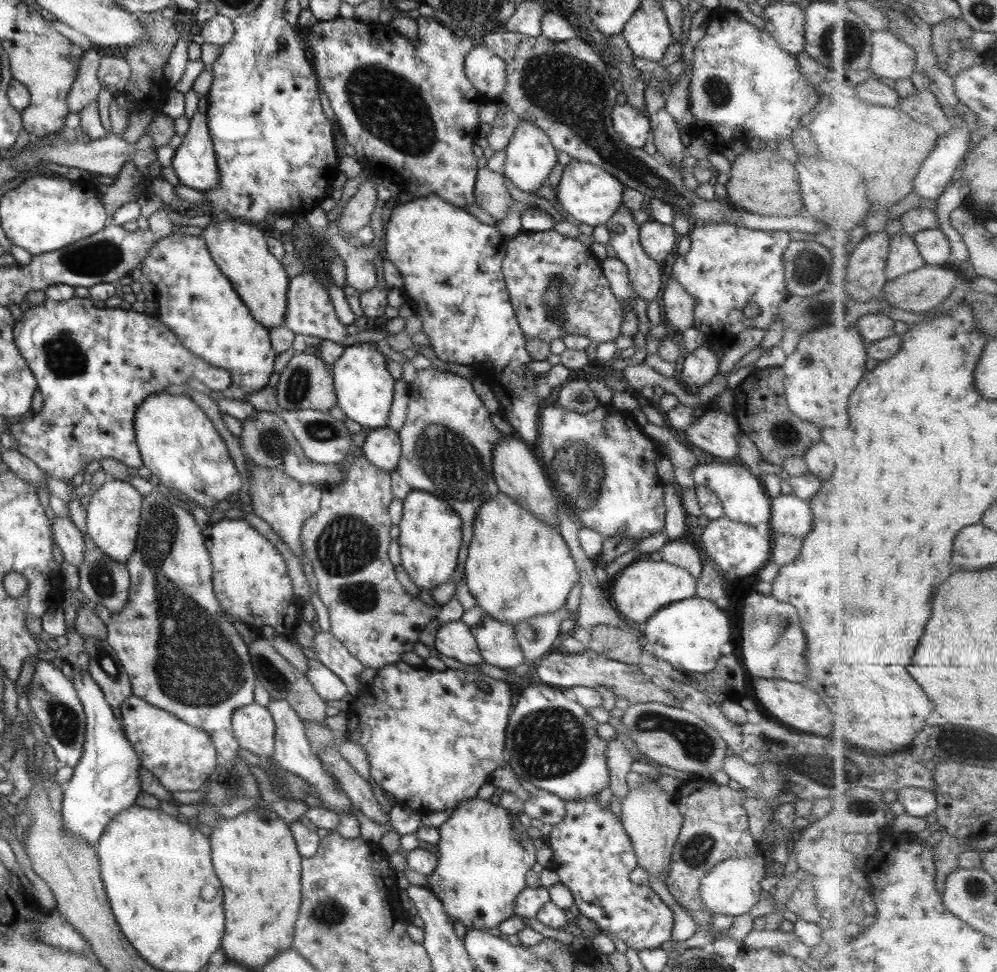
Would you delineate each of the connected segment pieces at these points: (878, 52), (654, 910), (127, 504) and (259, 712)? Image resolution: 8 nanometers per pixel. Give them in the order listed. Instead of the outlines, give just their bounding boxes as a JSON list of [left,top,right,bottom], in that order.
[[870,31,917,80],[544,796,673,952],[85,479,141,564],[231,702,274,758]]

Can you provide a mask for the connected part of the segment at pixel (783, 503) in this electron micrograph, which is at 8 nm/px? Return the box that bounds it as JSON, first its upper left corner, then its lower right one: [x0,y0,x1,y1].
[770,493,811,538]

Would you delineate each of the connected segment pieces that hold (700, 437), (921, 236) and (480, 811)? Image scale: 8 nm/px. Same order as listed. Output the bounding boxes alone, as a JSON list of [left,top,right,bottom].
[[683,411,738,461],[914,229,951,266],[426,797,535,931]]

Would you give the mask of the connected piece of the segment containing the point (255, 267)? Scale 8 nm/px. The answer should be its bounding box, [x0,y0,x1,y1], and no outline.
[200,216,290,330]

